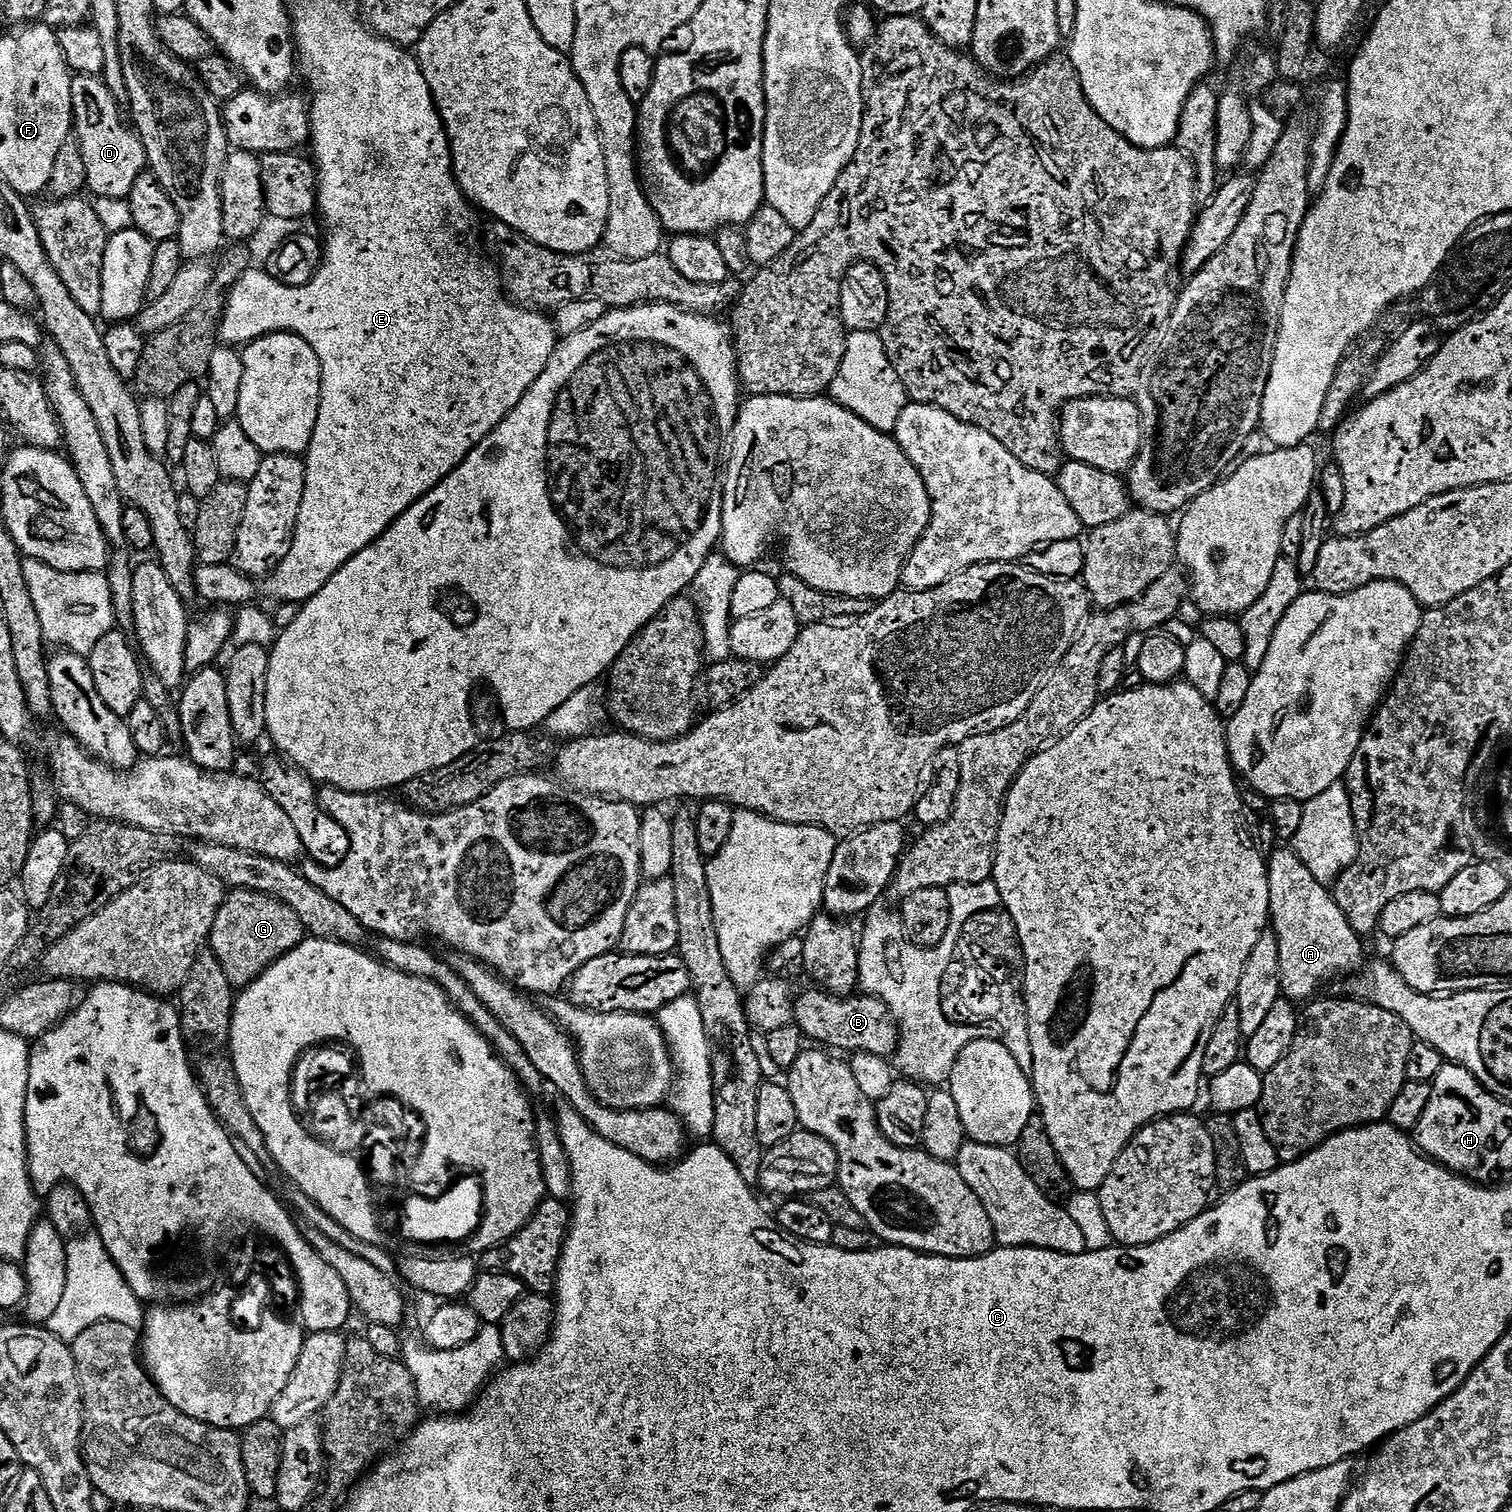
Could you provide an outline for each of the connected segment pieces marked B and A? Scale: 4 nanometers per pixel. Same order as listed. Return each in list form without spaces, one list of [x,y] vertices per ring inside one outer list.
[[[812,986],[809,992],[795,999],[796,1015],[794,1023],[809,1041],[817,1040],[817,1045],[829,1049],[841,1048],[847,1054],[865,1052],[875,1056],[891,1057],[897,1051],[900,1032],[892,1012],[876,996],[853,994],[834,996],[831,992]]]
[[[1280,846],[1271,855],[1266,860],[1270,882],[1268,915],[1271,935],[1278,942],[1280,991],[1285,1000],[1308,1002],[1319,993],[1316,991],[1323,980],[1330,979],[1335,972],[1350,971],[1356,963],[1359,965],[1364,948],[1329,885],[1318,882],[1318,878],[1306,870],[1295,847]]]

